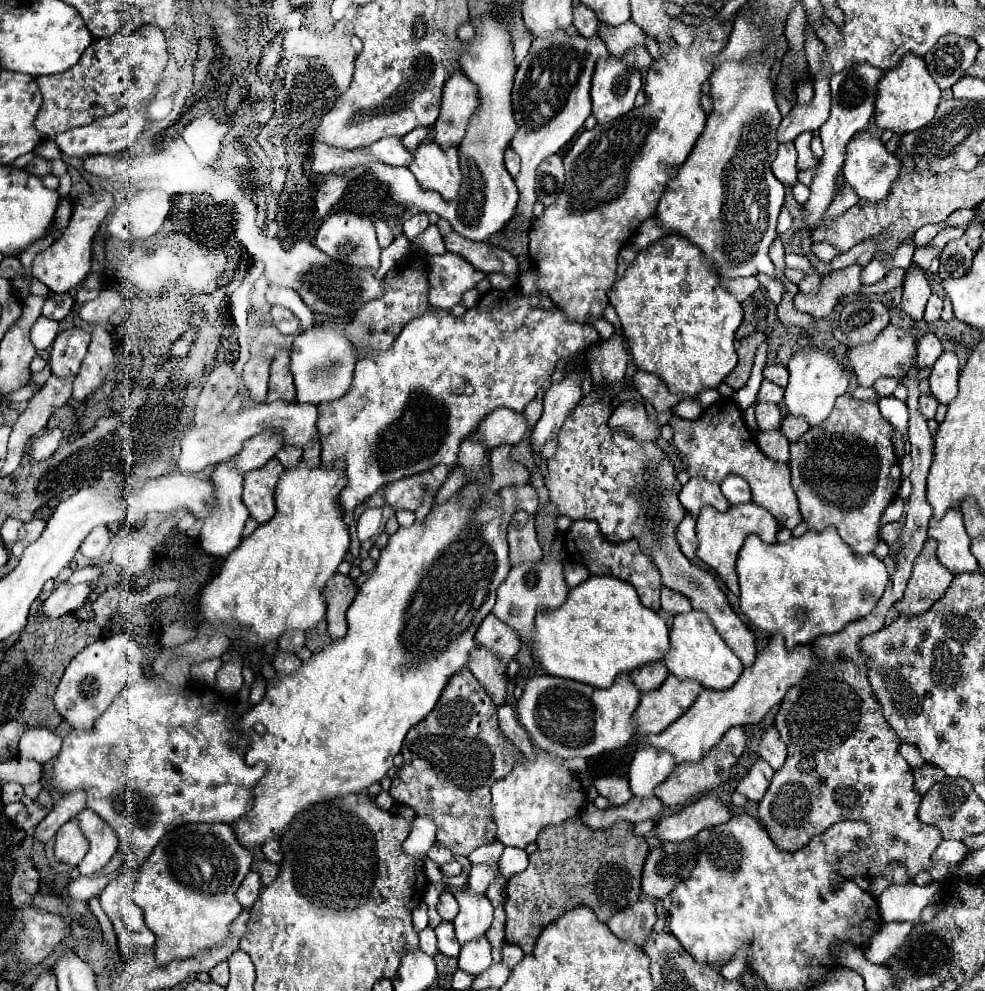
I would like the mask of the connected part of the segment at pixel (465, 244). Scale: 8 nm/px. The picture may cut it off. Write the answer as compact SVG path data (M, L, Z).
M450 232L448 236L444 236L444 246L448 252L458 252L460 256L464 256L470 264L476 266L476 270L484 274L494 274L494 272L516 274L518 272L518 260L504 248L472 242L456 232Z

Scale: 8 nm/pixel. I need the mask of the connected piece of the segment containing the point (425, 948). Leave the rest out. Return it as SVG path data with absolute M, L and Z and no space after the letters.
M424 928L418 936L420 936L420 950L422 950L422 952L426 952L426 954L430 954L430 956L434 956L434 954L438 952L438 948L436 948L436 934L434 934L434 930Z

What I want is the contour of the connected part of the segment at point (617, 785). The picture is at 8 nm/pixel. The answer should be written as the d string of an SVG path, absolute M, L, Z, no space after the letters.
M604 776L604 778L598 778L594 782L594 786L600 796L608 798L616 806L626 804L634 796L628 786L628 780L624 776Z

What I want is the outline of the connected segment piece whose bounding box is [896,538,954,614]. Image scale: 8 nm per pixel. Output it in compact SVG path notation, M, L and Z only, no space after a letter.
M928 538L914 562L904 598L896 604L896 610L902 614L924 614L946 594L952 578L954 574L936 556L936 540Z

